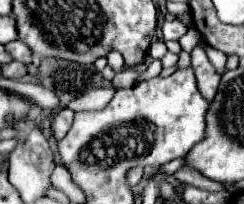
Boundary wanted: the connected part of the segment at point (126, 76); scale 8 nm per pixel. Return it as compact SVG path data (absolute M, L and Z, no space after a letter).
M126 68L117 73L111 81L115 89L130 88L135 84L135 80L139 77L139 72L135 68Z

